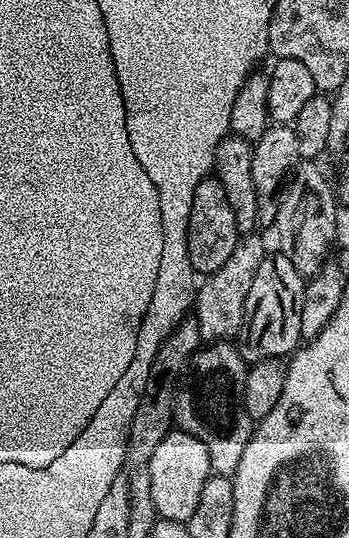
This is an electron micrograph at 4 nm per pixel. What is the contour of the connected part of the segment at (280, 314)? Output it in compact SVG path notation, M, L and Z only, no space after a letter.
M280 252L268 253L255 272L255 279L247 292L244 322L235 339L237 349L247 362L283 358L300 345L304 295L304 275L301 275L289 258Z

